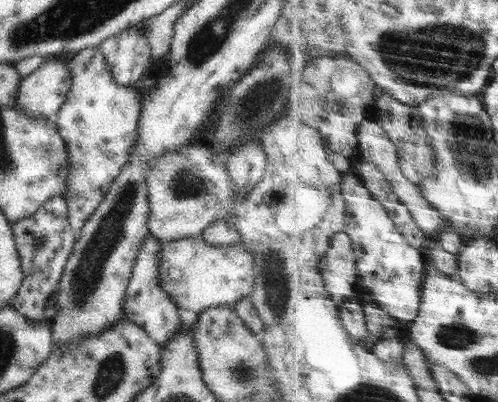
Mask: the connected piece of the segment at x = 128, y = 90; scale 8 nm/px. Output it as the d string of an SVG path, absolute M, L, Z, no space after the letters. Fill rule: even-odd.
M89 46L75 52L66 65L69 67L72 87L58 111L55 123L69 154L69 175L64 199L69 223L78 238L81 227L105 200L113 179L118 177L121 167L129 161L129 153L137 143L142 100L141 91L136 91L134 86L116 83L99 46Z

